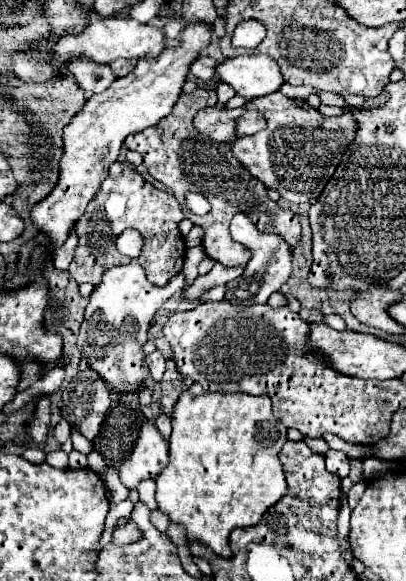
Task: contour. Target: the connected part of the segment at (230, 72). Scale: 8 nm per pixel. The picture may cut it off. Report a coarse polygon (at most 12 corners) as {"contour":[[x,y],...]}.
{"contour":[[259,52],[225,60],[217,76],[245,98],[285,84]]}

